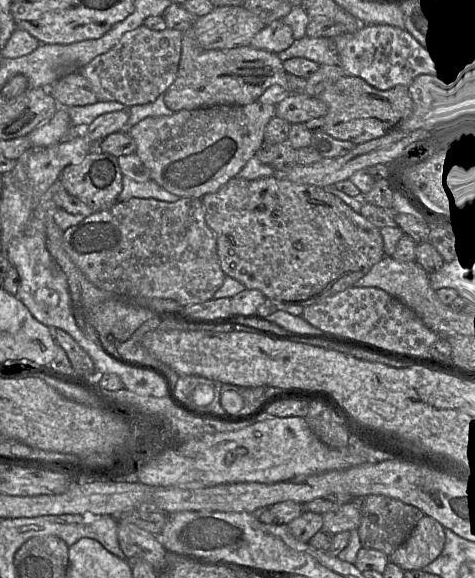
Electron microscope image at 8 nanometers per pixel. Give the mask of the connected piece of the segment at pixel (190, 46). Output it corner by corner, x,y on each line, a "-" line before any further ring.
192,27
183,33
182,51
177,77
165,94
165,104
173,112
216,105
247,105
272,85
279,85
292,94
283,61
273,52
241,46
207,50
198,43

